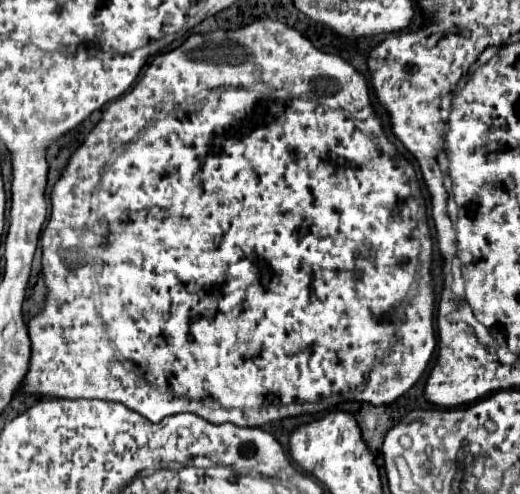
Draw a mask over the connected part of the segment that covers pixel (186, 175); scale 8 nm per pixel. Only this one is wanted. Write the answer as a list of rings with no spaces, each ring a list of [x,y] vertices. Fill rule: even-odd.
[[[259,20],[235,32],[217,30],[211,34],[193,34],[179,48],[153,58],[145,78],[133,90],[109,104],[101,122],[71,156],[63,178],[51,192],[53,210],[41,236],[43,274],[49,292],[45,310],[29,322],[33,352],[23,390],[71,400],[97,398],[121,402],[151,422],[161,422],[171,414],[191,412],[211,424],[233,422],[237,426],[261,426],[287,416],[315,414],[317,410],[323,412],[341,402],[371,402],[375,406],[391,404],[419,380],[437,346],[433,321],[436,294],[431,275],[433,246],[423,202],[414,167],[383,134],[381,120],[375,116],[369,100],[365,76],[343,58],[317,50],[301,32],[277,20]],[[245,190],[257,194],[261,190],[261,202],[255,200],[255,194],[253,200],[247,198],[249,192]],[[415,258],[423,258],[417,270],[418,284],[411,304],[405,306],[403,322],[395,323],[399,304],[403,306],[409,286],[415,282]],[[267,406],[289,408],[291,412],[231,412],[233,408],[261,410]]]

